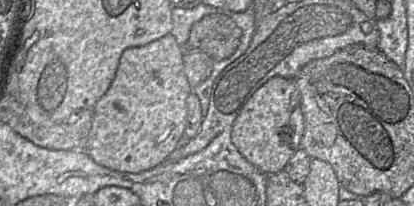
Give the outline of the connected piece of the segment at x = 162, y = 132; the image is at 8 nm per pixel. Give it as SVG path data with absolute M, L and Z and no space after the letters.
M171 33L122 53L114 80L93 109L85 151L97 164L140 173L163 163L177 148L186 126L187 98L192 93L183 55L184 48Z

